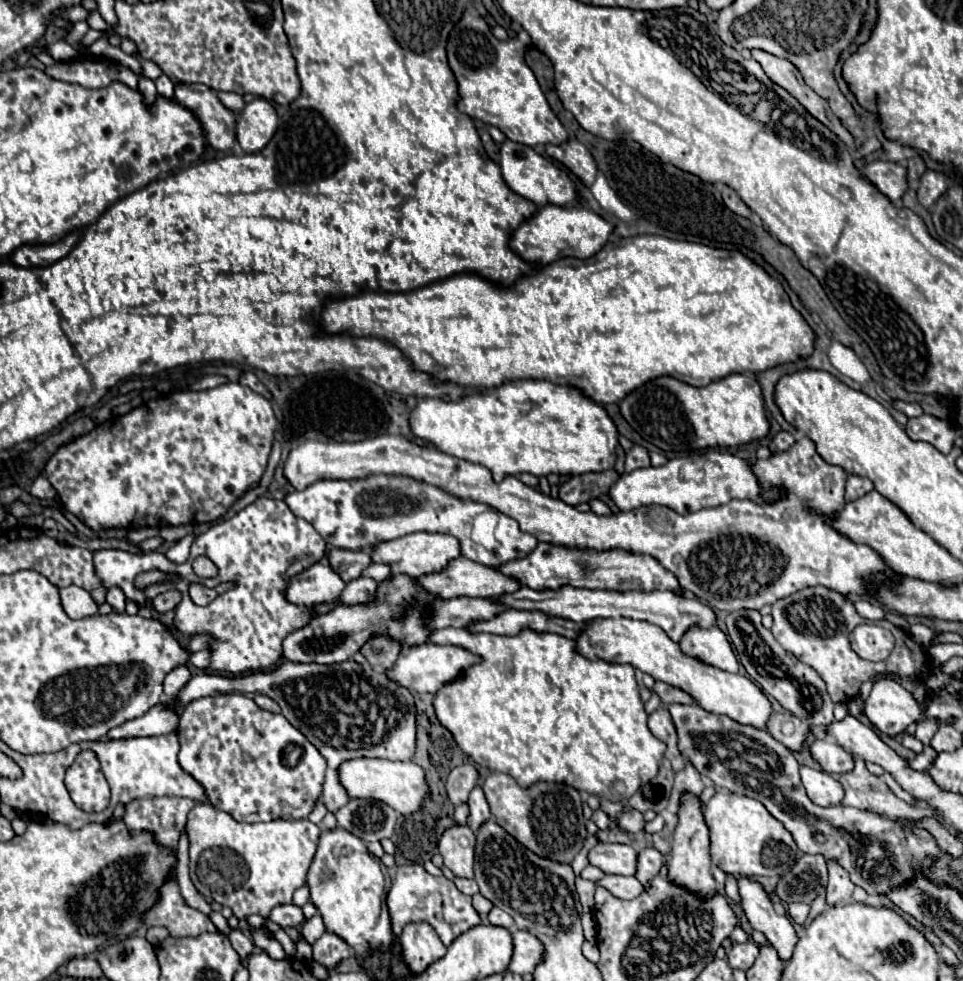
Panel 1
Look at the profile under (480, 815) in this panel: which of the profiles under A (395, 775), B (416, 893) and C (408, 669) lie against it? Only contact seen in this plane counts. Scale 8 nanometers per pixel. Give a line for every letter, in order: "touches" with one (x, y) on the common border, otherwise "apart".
A: apart
B: apart
C: apart

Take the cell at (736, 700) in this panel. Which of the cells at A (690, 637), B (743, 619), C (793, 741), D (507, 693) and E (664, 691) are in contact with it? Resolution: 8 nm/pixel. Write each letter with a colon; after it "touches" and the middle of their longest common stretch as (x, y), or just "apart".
A: touches (704, 661)
B: touches (758, 686)
C: touches (767, 720)
D: touches (600, 657)
E: touches (678, 687)

